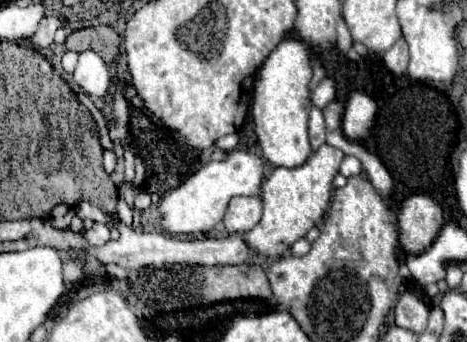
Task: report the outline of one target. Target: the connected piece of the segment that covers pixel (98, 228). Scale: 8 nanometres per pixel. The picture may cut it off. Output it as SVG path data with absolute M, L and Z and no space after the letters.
M96 222L90 230L84 232L84 236L86 236L86 242L88 242L90 246L102 246L102 244L108 242L108 238L110 238L110 230L108 230L106 224Z

